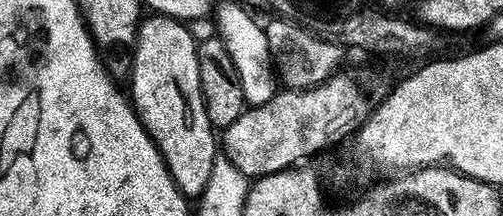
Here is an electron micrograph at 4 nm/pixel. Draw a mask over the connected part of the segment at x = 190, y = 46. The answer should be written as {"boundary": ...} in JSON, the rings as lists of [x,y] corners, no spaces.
{"boundary":[[[147,17],[138,27],[138,40],[132,47],[134,75],[130,82],[134,85],[134,109],[162,153],[172,180],[187,200],[198,200],[208,188],[212,168],[216,168],[220,138],[208,120],[200,84],[199,39],[190,29],[186,22],[174,18]]]}

